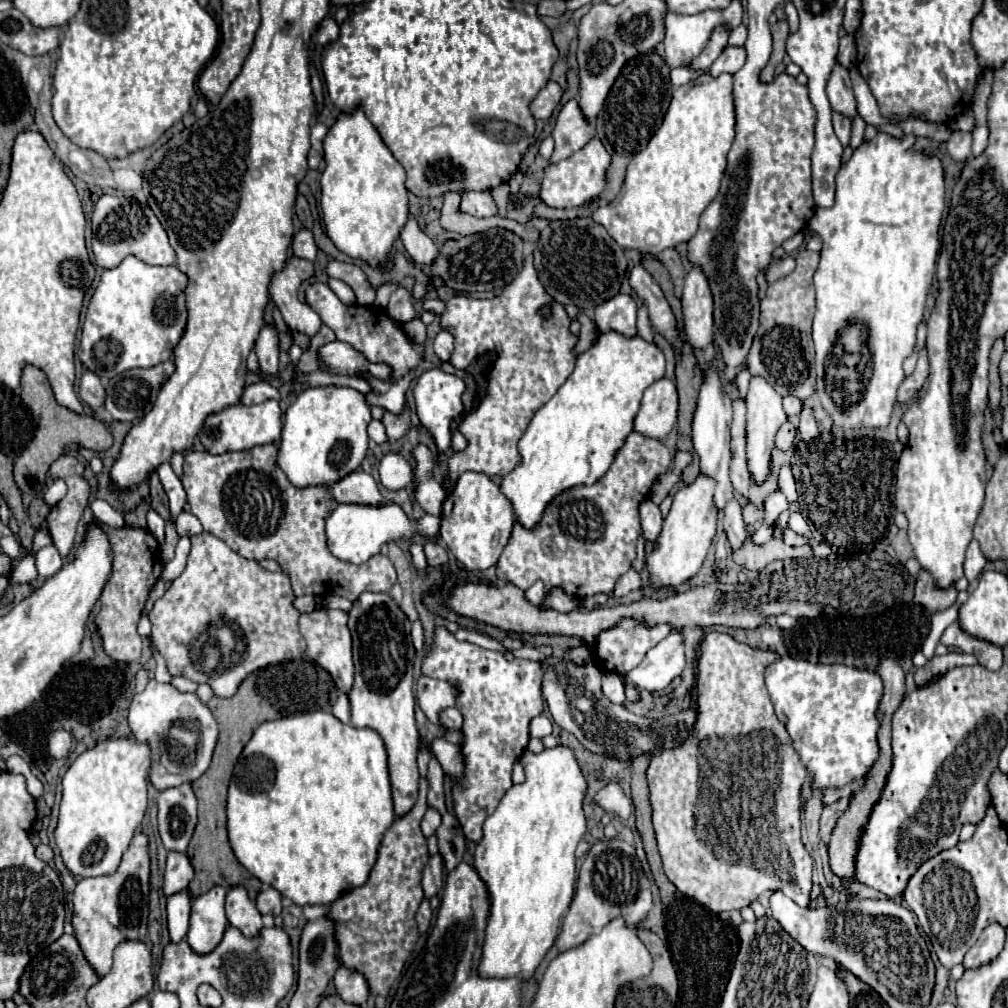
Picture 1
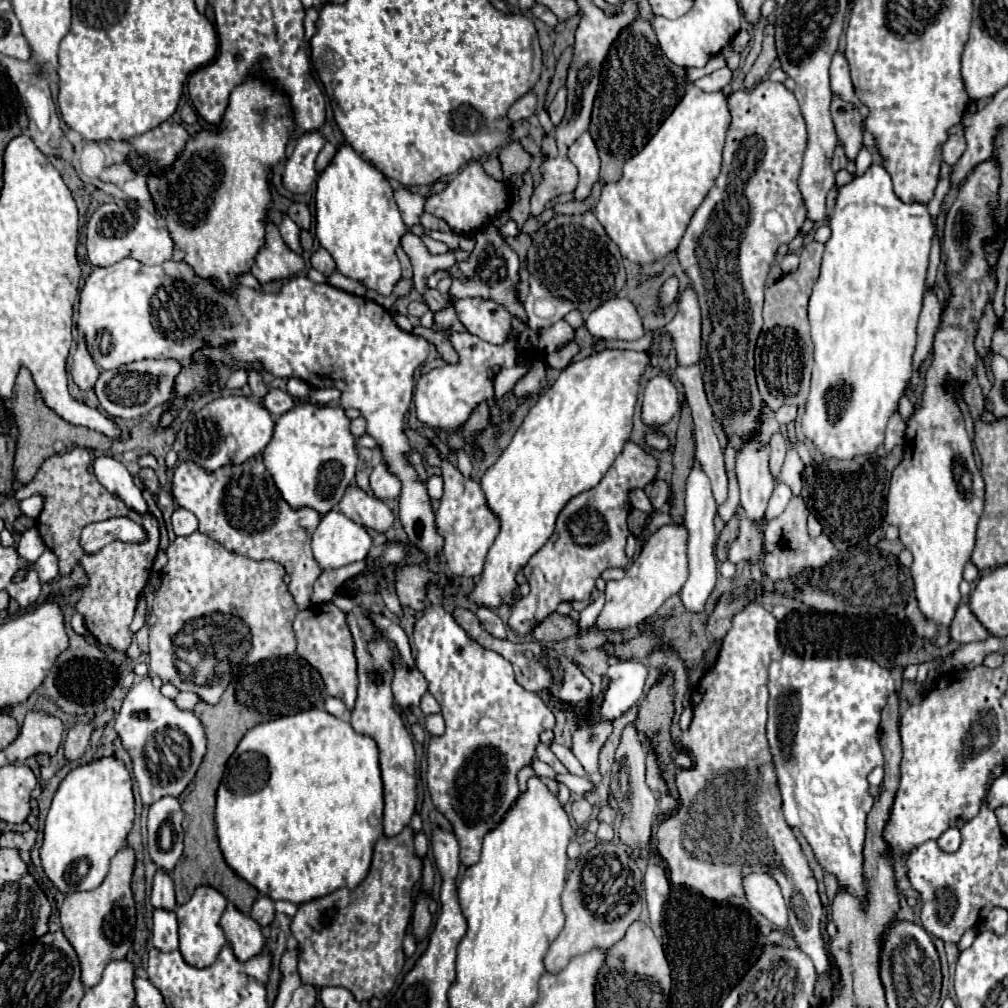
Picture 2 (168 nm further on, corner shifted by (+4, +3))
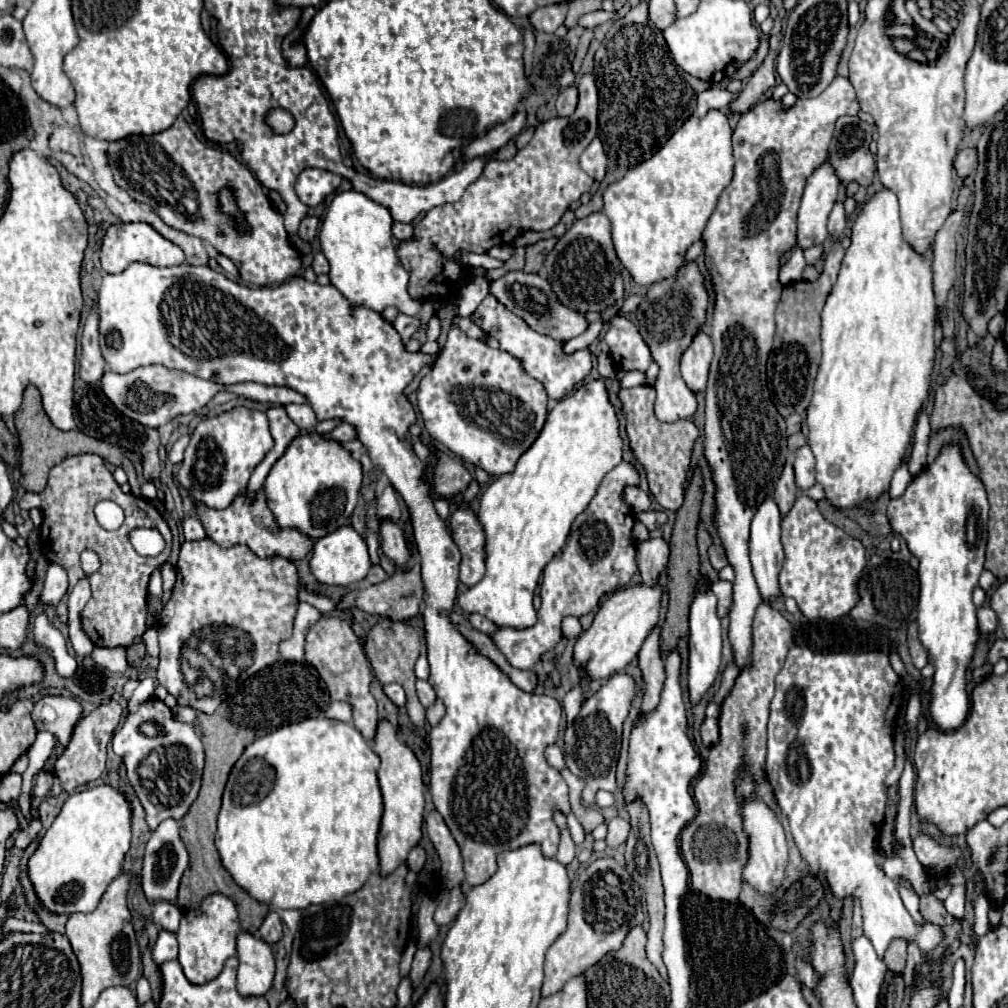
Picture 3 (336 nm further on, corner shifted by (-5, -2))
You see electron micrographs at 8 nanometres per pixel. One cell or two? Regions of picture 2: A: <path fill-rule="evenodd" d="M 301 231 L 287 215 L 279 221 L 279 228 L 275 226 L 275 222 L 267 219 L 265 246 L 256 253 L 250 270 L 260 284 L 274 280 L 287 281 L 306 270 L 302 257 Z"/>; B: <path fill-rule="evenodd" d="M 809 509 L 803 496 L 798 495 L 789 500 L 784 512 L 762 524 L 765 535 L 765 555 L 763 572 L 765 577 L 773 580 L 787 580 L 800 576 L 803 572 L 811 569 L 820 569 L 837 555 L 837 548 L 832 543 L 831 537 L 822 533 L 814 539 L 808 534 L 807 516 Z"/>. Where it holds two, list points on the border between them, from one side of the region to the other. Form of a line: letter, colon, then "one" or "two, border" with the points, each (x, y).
A: two, border (279, 228), (278, 230), (283, 241), (293, 251), (301, 255)
B: one

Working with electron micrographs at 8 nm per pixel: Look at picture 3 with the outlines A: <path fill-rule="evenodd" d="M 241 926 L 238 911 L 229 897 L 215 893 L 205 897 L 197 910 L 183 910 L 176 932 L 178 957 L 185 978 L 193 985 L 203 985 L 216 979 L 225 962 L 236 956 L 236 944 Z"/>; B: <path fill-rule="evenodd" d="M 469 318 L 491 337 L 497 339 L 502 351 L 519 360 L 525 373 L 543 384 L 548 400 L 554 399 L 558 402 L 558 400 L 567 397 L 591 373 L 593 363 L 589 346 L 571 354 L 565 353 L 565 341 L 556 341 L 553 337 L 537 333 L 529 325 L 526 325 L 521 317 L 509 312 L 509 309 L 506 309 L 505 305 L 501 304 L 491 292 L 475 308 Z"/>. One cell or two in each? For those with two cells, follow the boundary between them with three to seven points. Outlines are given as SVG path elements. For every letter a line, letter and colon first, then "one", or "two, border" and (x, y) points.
A: one
B: one

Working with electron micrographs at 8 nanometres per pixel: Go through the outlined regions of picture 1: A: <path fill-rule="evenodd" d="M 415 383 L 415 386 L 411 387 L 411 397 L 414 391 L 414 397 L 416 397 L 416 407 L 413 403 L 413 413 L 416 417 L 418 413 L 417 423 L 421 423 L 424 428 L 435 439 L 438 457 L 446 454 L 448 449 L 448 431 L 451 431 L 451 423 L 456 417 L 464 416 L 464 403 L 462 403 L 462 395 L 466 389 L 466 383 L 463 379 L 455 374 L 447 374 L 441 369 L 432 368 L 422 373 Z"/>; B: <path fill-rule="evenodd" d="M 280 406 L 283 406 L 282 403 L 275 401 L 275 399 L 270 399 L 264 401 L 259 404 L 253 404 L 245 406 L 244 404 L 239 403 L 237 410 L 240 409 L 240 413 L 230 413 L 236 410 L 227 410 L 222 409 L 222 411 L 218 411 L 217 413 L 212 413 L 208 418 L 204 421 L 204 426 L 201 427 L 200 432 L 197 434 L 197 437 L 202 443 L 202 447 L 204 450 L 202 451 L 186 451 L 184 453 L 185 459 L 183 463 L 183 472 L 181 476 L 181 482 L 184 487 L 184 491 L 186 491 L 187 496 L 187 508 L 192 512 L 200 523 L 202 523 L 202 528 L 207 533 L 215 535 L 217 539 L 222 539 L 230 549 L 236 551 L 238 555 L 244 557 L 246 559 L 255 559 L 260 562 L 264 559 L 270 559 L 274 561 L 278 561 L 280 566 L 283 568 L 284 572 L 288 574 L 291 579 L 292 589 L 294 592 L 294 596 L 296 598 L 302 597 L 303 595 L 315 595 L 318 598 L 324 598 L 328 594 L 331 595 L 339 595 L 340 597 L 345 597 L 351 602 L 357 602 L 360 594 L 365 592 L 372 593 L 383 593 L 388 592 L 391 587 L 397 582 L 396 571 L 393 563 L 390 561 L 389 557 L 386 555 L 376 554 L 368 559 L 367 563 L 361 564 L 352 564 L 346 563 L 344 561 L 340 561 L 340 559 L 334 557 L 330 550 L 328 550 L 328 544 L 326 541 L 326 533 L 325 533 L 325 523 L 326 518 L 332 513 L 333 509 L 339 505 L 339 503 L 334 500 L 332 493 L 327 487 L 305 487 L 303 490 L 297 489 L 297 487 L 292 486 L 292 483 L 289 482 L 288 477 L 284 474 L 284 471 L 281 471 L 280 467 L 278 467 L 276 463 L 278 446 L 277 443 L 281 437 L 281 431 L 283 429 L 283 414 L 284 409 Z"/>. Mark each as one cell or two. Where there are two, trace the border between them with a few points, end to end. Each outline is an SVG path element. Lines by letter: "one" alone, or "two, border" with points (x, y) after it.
A: one
B: two, border (276, 443), (267, 442), (251, 449), (221, 454), (209, 454), (203, 450)

